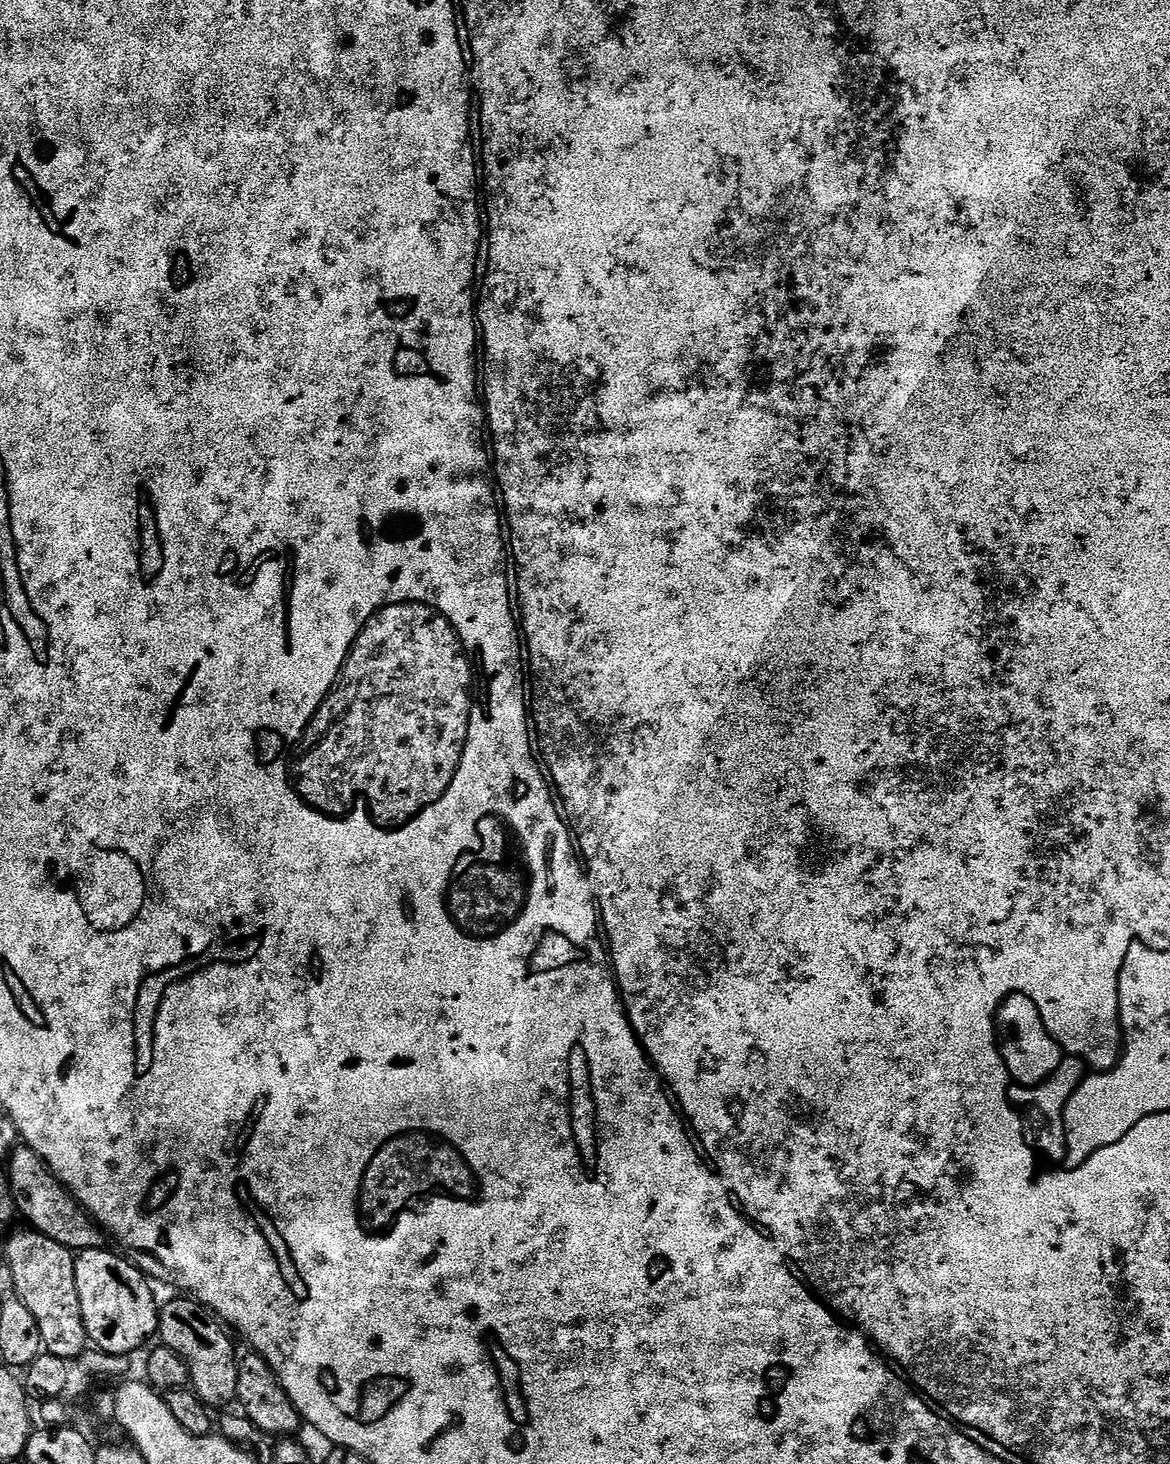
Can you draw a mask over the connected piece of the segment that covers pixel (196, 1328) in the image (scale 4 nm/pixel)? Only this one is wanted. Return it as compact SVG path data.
M191 1298L172 1300L158 1312L158 1340L163 1347L174 1350L188 1367L188 1379L192 1391L198 1394L203 1404L228 1404L237 1399L238 1351L230 1337L224 1333L221 1323L211 1308Z

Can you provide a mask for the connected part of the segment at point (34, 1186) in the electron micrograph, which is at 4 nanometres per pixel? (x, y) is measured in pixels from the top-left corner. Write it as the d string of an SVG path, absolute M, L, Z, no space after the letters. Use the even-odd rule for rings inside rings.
M20 1146L13 1151L7 1164L8 1180L12 1183L17 1209L32 1223L29 1225L35 1231L76 1254L91 1248L105 1247L104 1229L92 1219L92 1213L87 1212L76 1201L76 1197L60 1183L60 1179L52 1173L39 1154L27 1146Z

